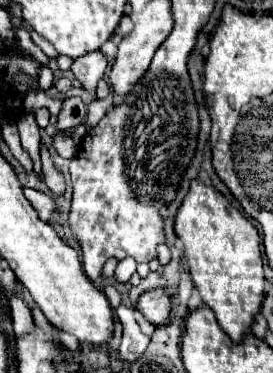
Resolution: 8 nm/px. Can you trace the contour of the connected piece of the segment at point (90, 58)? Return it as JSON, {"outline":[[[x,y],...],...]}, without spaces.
{"outline":[[[92,52],[92,54],[84,54],[84,58],[76,58],[72,64],[72,72],[82,82],[82,86],[88,88],[90,96],[94,96],[96,84],[104,76],[106,66],[108,62],[102,56],[102,52]]]}

